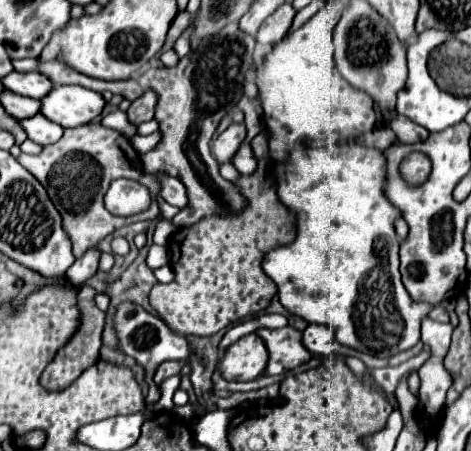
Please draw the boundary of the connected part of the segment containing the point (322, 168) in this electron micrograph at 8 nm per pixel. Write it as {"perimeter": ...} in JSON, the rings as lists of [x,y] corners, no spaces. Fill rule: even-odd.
{"perimeter":[[[340,141],[338,147],[304,147],[304,149],[294,149],[290,153],[290,159],[282,163],[274,165],[274,173],[276,173],[276,183],[278,183],[278,195],[282,195],[282,201],[288,207],[294,207],[294,211],[298,211],[298,235],[294,239],[294,243],[284,245],[282,249],[274,249],[272,251],[272,259],[264,259],[262,261],[262,271],[276,283],[278,287],[278,297],[280,303],[294,315],[306,319],[308,323],[322,323],[328,325],[336,337],[340,345],[352,347],[356,351],[362,353],[370,353],[382,359],[390,359],[396,353],[408,351],[412,349],[418,341],[420,341],[420,323],[424,319],[424,315],[432,309],[426,303],[416,303],[410,299],[408,291],[404,289],[402,281],[400,281],[400,271],[398,271],[398,245],[400,241],[396,239],[396,231],[394,231],[394,219],[398,219],[398,209],[394,209],[394,205],[390,205],[390,201],[386,201],[386,197],[382,195],[382,183],[384,183],[384,175],[386,175],[386,159],[382,155],[380,149],[372,149],[372,147],[360,147],[352,141]]]}

